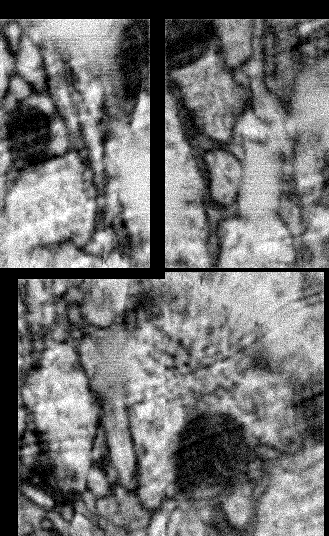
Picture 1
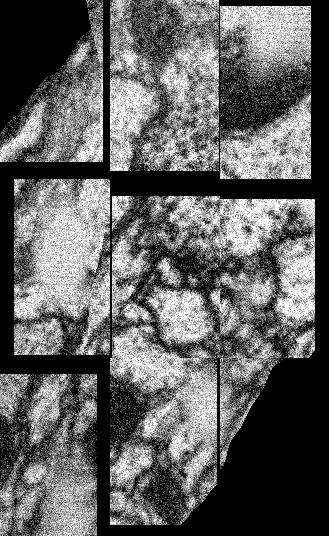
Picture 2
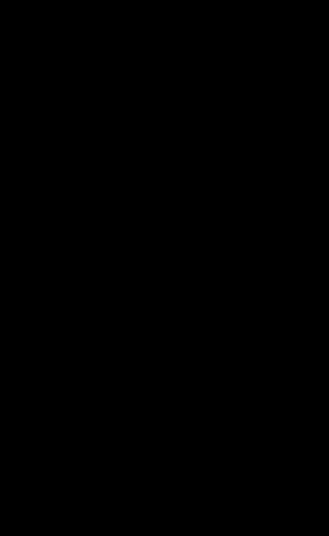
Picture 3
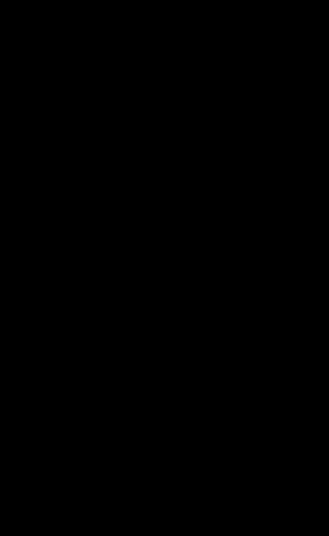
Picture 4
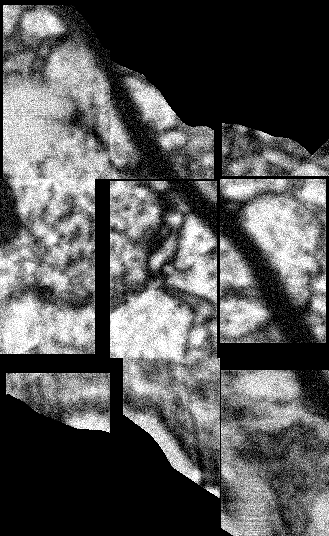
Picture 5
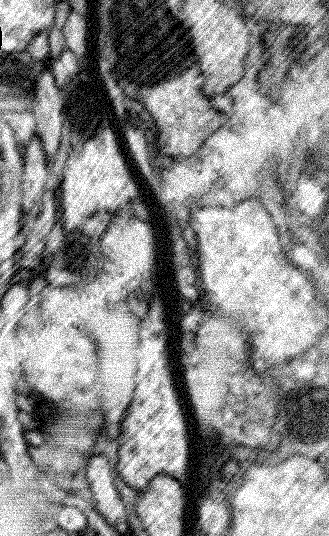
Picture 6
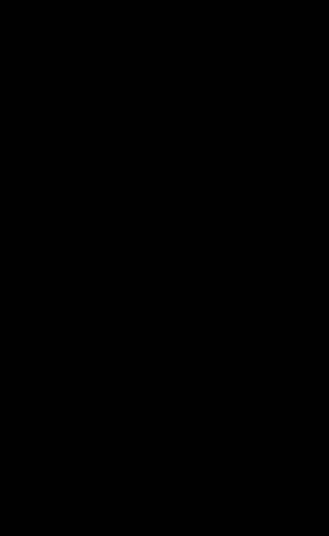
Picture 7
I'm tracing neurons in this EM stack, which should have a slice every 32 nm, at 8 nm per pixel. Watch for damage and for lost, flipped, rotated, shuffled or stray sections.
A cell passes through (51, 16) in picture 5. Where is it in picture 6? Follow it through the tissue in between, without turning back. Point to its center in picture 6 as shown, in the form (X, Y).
(73, 519)

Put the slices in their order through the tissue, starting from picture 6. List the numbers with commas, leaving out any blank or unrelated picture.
6, 1, 2, 5

